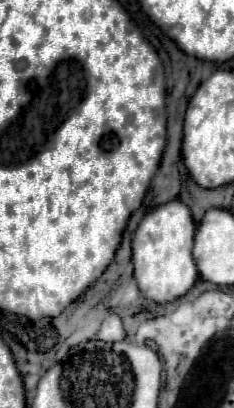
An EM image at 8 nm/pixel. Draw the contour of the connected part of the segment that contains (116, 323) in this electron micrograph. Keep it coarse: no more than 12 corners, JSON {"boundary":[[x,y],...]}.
{"boundary":[[109,314],[97,338],[117,342],[125,338],[121,318]]}

